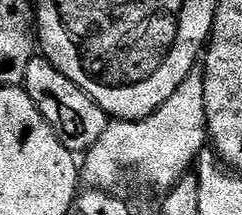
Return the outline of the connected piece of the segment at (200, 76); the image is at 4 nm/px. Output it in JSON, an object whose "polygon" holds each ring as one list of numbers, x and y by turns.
{"polygon":[[198,62,182,78,182,86,161,108,154,110,144,120,112,120,106,126,102,138,93,148,88,149,82,160,82,180,89,188,119,189,119,184,127,178,128,172,136,172,136,176,144,184,152,188,167,190,173,188,183,176,189,175,196,155,209,143,208,119,206,118,206,82,204,81,204,66]]}

